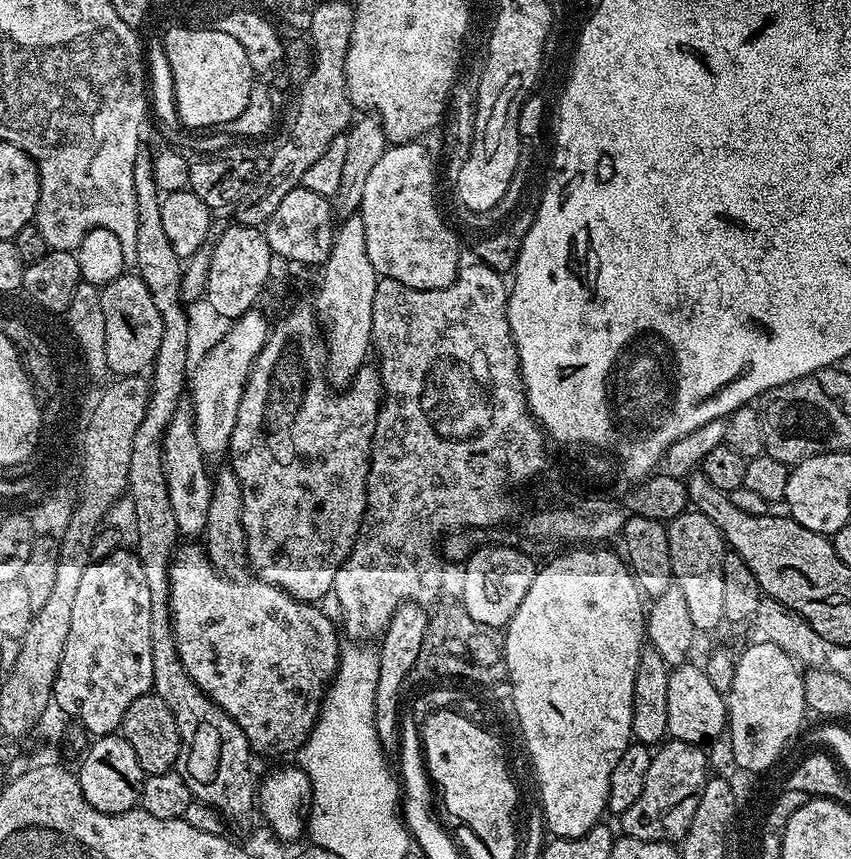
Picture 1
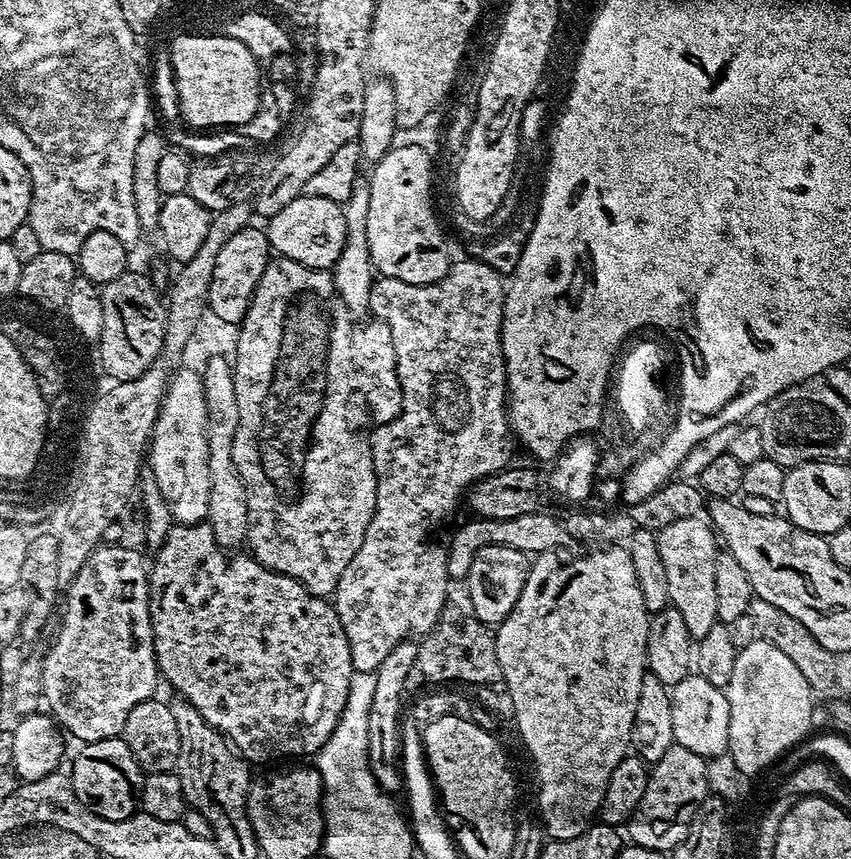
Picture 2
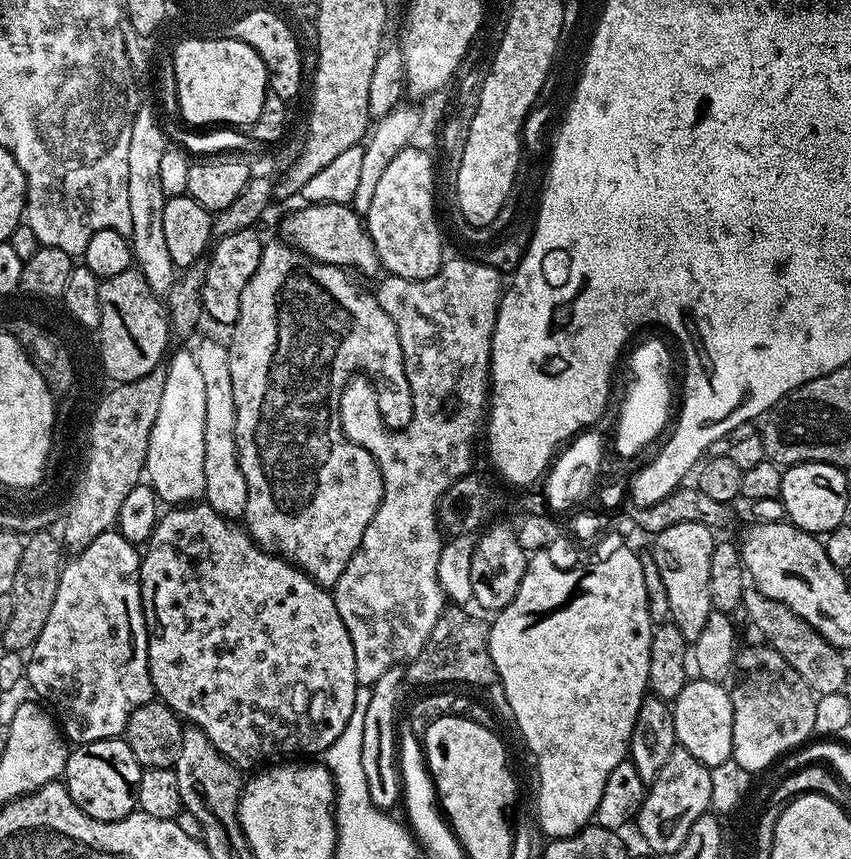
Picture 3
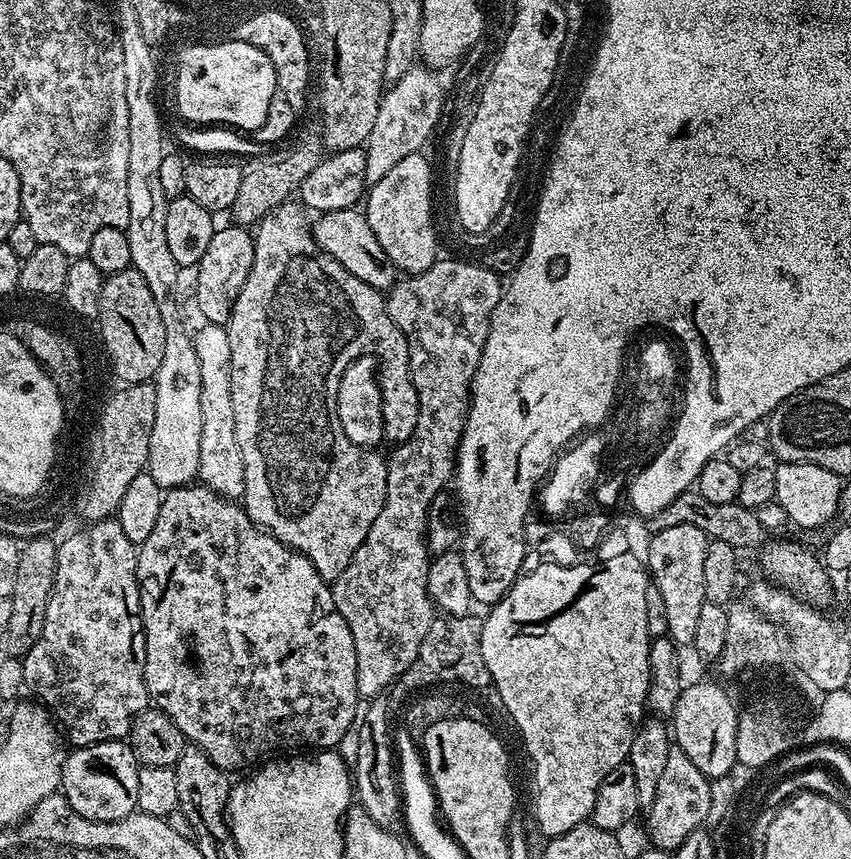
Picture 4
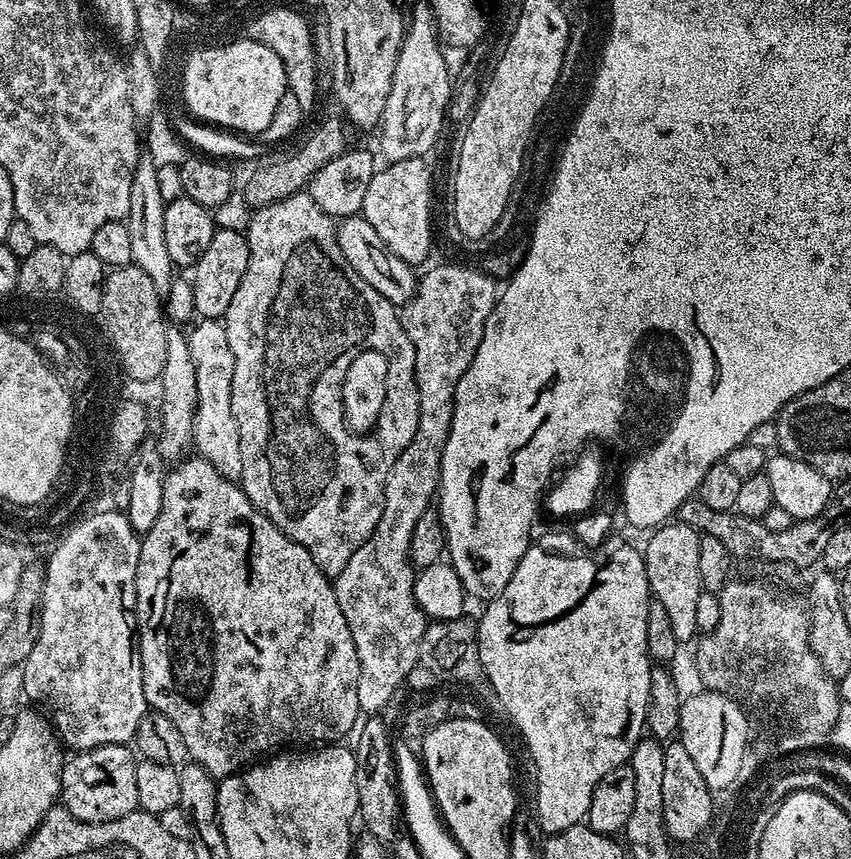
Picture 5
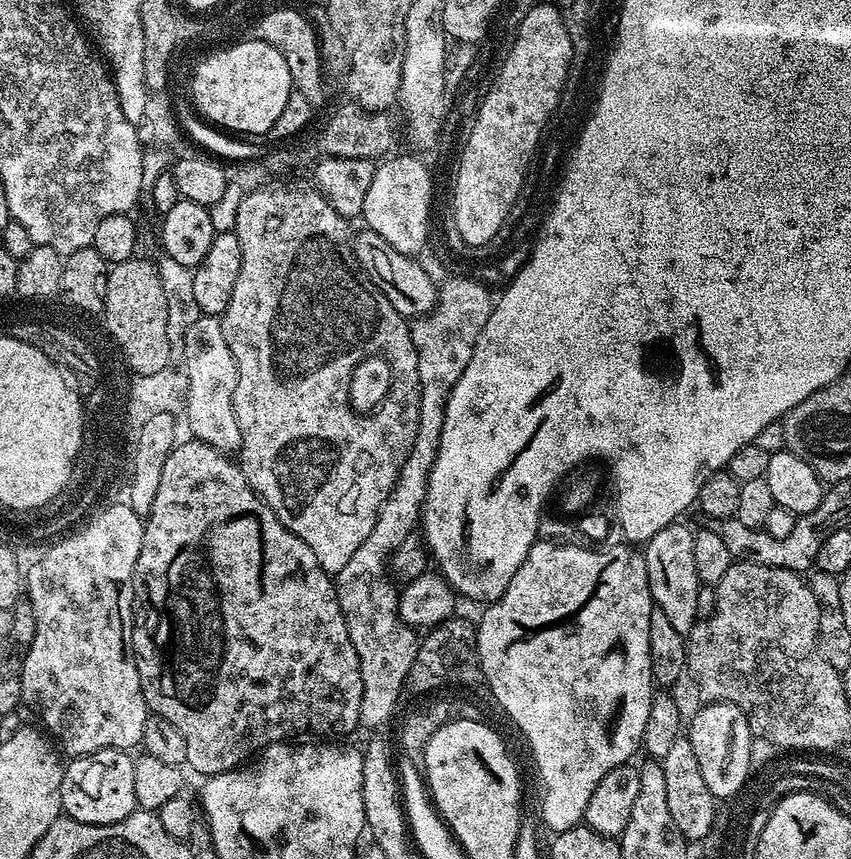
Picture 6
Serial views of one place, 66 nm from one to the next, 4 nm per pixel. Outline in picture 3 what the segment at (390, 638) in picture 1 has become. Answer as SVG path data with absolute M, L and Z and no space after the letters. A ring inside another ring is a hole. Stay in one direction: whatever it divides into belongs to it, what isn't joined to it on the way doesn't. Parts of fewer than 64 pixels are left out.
M403 667L391 668L382 674L370 685L370 702L366 705L366 722L362 722L362 771L366 773L366 784L370 786L370 798L374 806L385 810L392 810L392 807L402 800L401 771L398 767L398 719L396 720L396 704L401 703L400 687L405 669Z

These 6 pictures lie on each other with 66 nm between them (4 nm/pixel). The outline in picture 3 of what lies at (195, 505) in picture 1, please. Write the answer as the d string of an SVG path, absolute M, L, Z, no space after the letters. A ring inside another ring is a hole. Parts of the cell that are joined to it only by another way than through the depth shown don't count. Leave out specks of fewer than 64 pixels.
M189 349L188 351L174 352L175 350L169 355L165 365L166 381L162 388L158 415L154 418L153 429L150 430L150 441L147 442L147 458L144 466L147 483L156 493L157 499L168 506L183 506L199 501L205 490L203 459L205 458L206 444L203 431L206 424L206 389L195 353Z

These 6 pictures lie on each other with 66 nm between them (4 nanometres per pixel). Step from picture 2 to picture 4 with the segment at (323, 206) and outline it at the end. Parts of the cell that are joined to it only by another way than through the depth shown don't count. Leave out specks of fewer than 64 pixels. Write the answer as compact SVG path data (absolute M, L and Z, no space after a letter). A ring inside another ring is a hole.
M359 207L317 215L311 229L312 237L320 249L330 254L330 258L342 262L342 266L346 266L354 278L362 278L362 282L377 288L382 294L396 285L398 269L394 262L390 262L390 258L386 258L386 250L378 246L378 238L374 238L374 230L370 230L367 215Z

